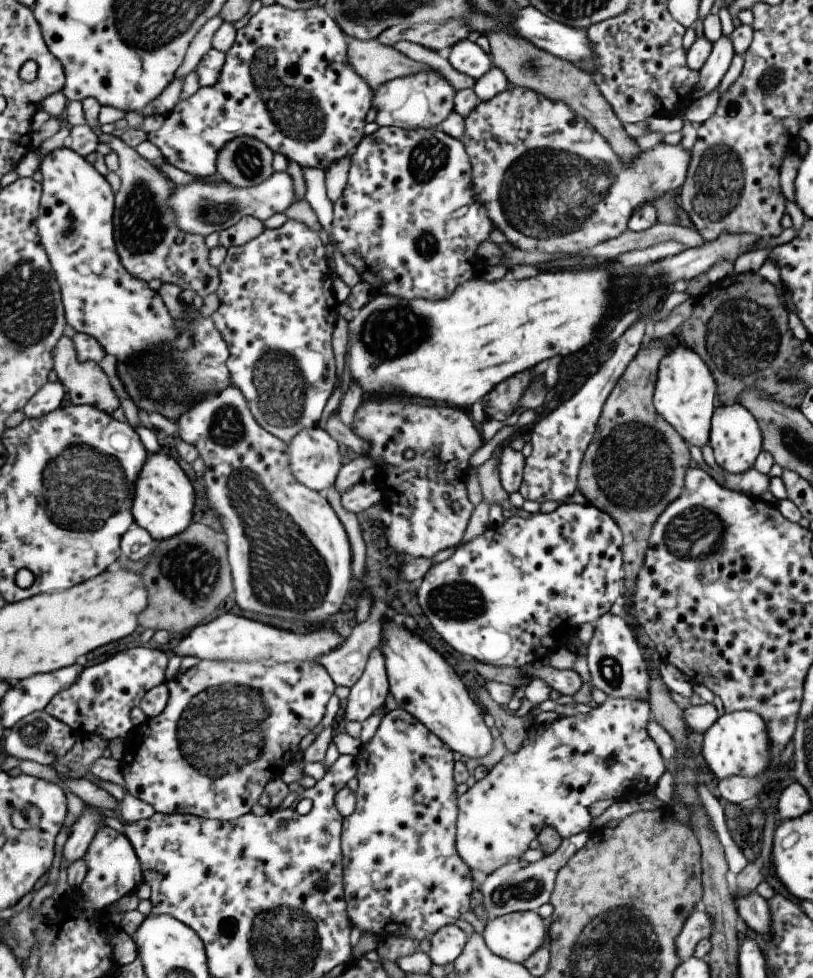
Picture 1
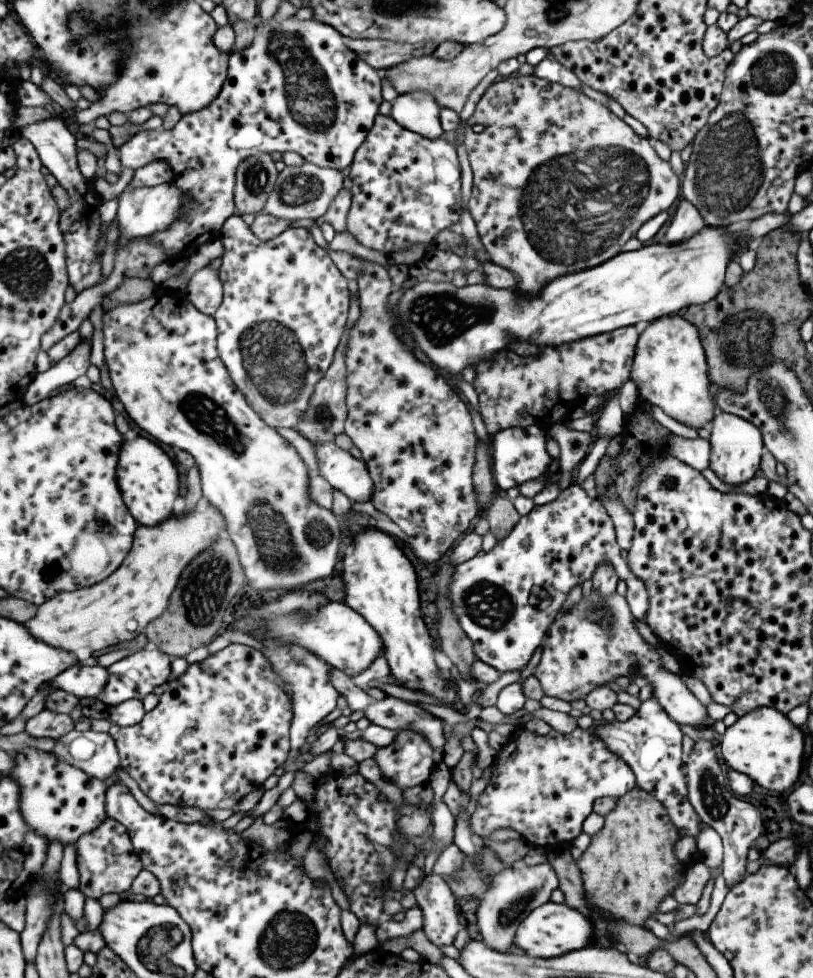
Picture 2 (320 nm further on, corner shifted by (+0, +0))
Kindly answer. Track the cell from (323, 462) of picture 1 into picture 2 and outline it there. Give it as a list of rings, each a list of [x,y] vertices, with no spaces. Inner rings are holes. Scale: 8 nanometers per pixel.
[[[312,443],[315,451],[317,472],[341,491],[352,503],[370,500],[373,483],[361,459],[354,458],[334,443]]]

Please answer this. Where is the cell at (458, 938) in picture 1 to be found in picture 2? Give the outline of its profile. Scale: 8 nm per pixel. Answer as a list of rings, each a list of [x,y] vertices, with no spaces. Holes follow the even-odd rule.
[[[426,875],[412,893],[422,914],[419,936],[437,948],[452,944],[461,922],[455,911],[456,898],[447,883],[440,876]]]

